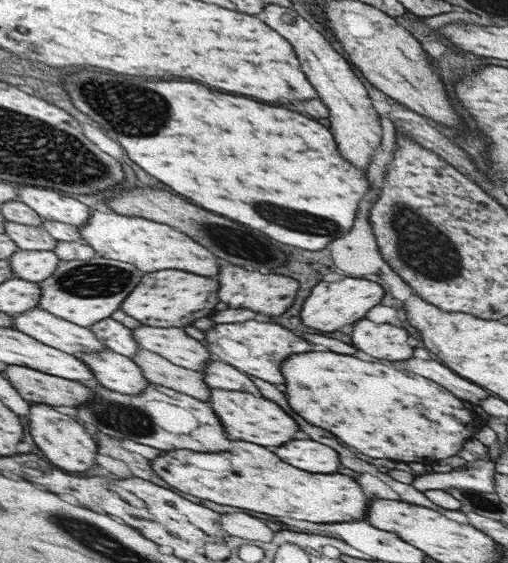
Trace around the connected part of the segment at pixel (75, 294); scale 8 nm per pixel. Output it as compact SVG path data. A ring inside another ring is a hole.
M103 257L62 261L51 278L39 283L42 298L38 307L73 324L90 328L100 320L109 319L115 310L121 308L121 302L130 296L131 290L139 284L143 276L145 272L137 270L133 264L115 262Z

